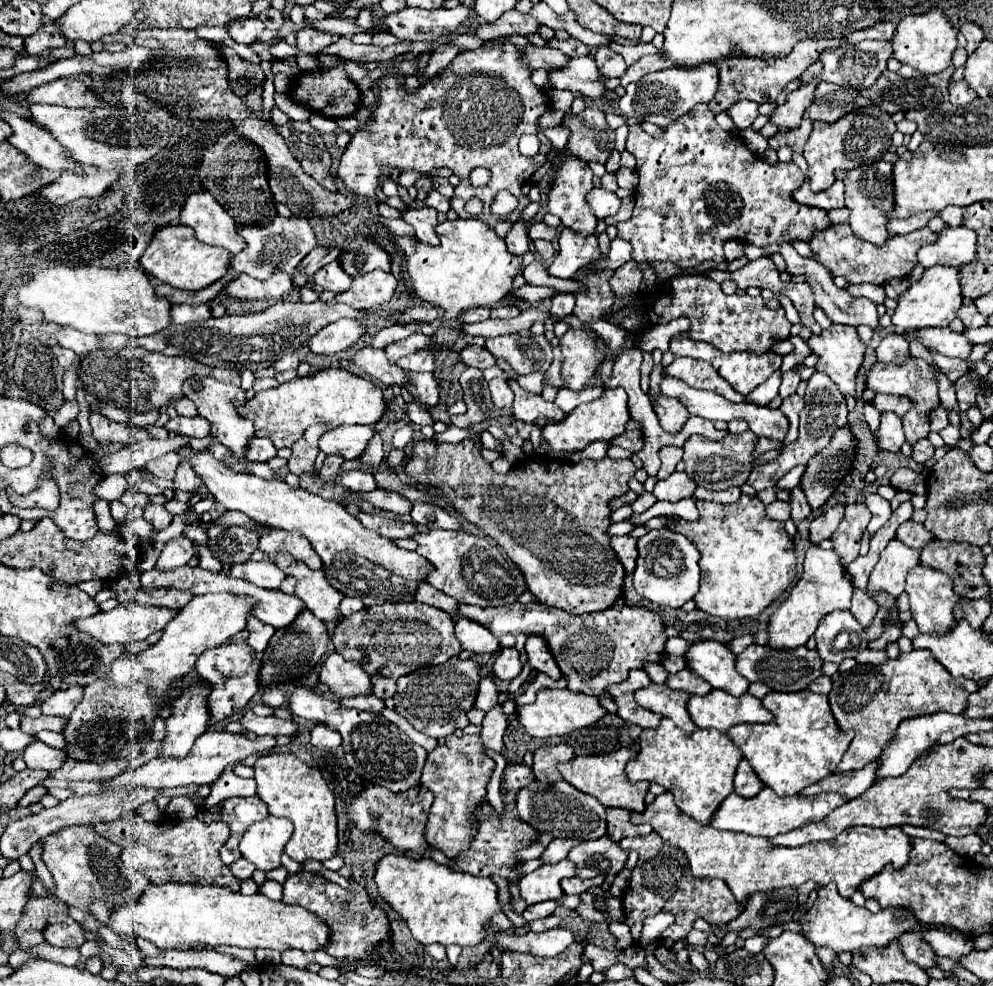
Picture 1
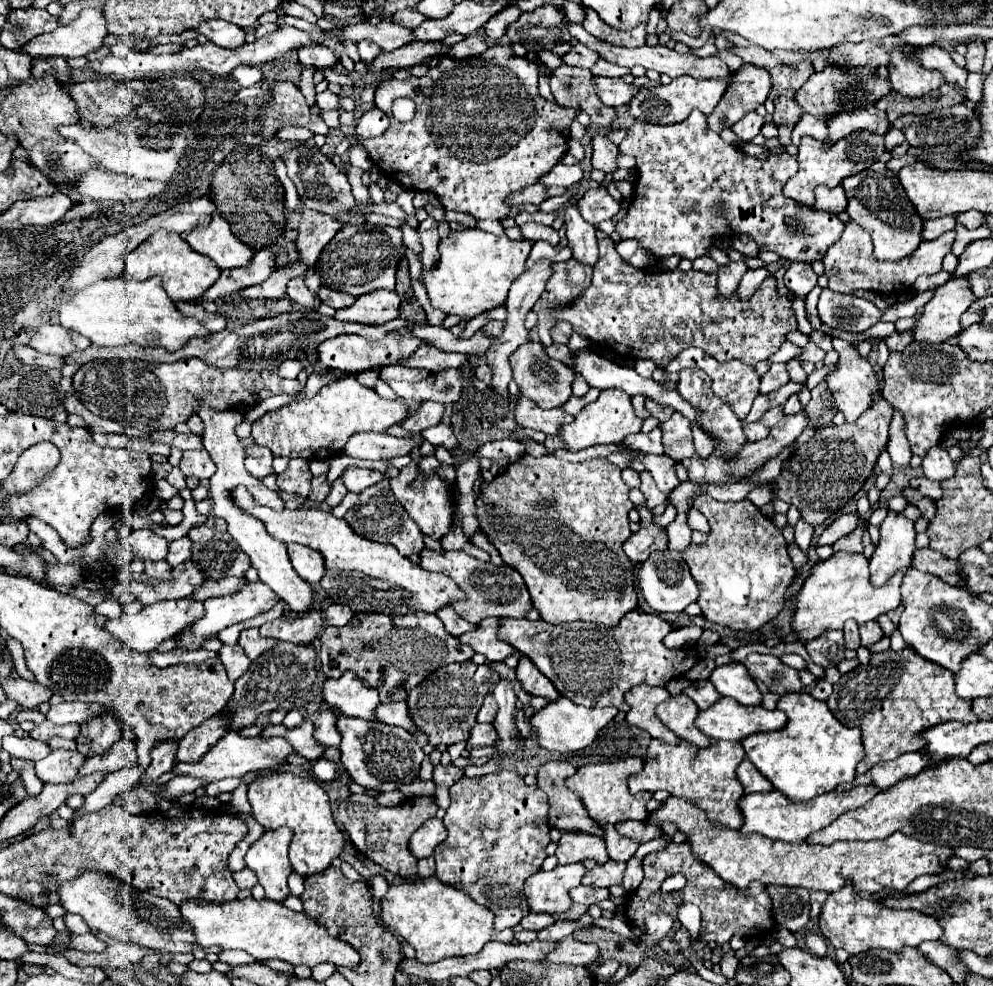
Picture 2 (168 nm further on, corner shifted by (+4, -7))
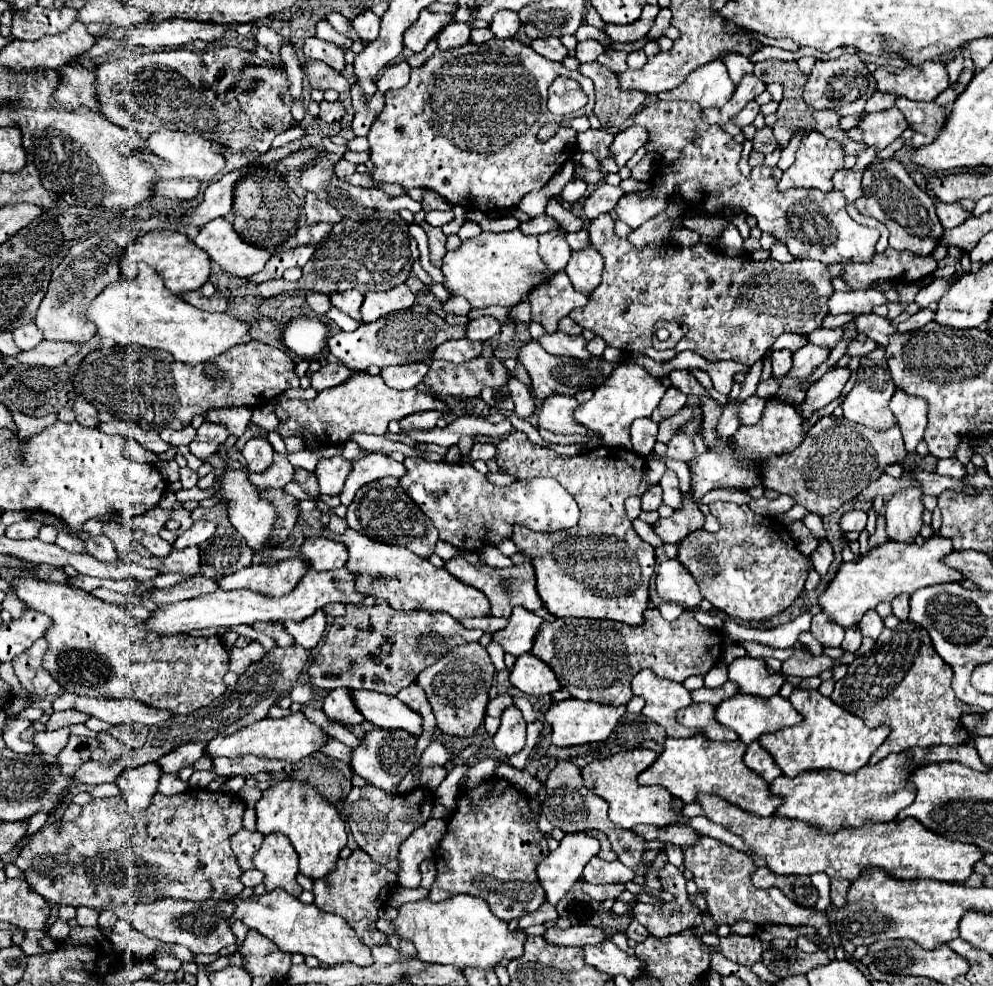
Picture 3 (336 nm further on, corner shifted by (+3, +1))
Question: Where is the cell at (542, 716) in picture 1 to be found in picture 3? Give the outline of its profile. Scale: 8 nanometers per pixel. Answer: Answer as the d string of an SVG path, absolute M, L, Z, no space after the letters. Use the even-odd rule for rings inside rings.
M566 699L566 701L554 703L548 709L546 721L552 725L552 743L556 747L570 747L570 745L606 741L624 713L626 713L626 707L622 707L622 705L614 707L614 705L598 705L598 703L592 703L592 701Z

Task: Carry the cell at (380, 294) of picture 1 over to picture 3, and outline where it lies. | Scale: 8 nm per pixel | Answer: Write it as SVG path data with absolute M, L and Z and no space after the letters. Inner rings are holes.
M398 285L394 289L382 291L382 293L368 293L362 303L362 321L372 323L380 319L382 315L408 309L414 303L414 293L406 285Z

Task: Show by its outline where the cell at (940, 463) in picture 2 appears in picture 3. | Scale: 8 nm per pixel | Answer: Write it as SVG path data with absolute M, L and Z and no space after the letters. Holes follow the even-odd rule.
M954 457L952 459L940 459L936 471L940 475L950 475L950 477L956 477L956 479L962 479L966 475L966 467Z

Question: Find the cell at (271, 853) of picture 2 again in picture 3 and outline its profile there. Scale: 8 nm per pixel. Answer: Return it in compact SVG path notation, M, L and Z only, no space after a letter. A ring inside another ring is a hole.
M266 835L262 847L254 855L254 865L264 873L266 891L280 887L294 897L302 893L302 887L296 881L298 855L284 835Z

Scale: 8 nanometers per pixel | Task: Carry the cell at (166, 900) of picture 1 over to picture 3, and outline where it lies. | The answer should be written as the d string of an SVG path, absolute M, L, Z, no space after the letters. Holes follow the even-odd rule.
M268 891L260 897L250 897L246 901L234 899L236 911L230 917L230 923L236 919L244 921L250 929L260 931L268 939L272 939L280 951L286 953L302 953L302 955L312 955L324 965L338 965L338 963L354 963L358 967L368 967L374 963L370 955L370 947L358 939L354 929L338 915L324 913L316 905L304 905L296 897L288 895L286 891Z

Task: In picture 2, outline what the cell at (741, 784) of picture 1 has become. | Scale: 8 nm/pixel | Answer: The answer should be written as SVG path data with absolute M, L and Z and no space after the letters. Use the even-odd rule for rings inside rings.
M743 759L743 763L739 765L737 779L743 785L745 793L755 793L755 791L765 793L765 791L773 789L773 785L769 781L765 781L765 777L753 767L753 763L749 759Z

